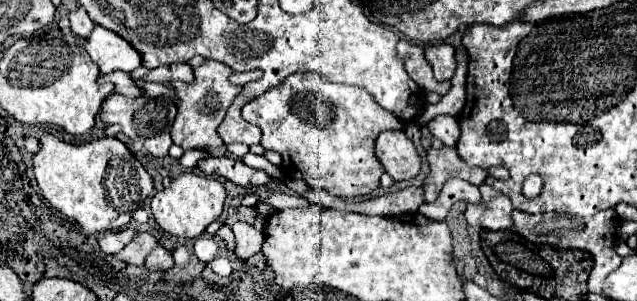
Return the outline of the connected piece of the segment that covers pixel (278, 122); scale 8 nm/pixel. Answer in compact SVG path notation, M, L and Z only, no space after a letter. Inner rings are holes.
M313 72L291 74L281 86L253 98L243 106L243 118L263 130L261 144L267 150L281 154L285 174L295 174L291 178L305 180L339 198L365 196L377 190L383 166L375 156L375 138L381 130L403 128L403 122L377 106L363 88L333 84Z

